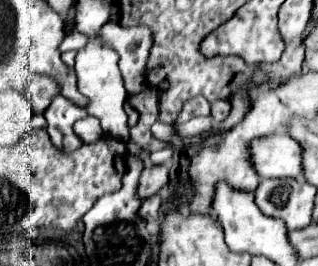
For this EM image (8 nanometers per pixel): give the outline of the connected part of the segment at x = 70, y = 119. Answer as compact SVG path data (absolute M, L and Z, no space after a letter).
M54 97L50 107L44 111L44 117L48 121L48 133L56 147L64 151L74 151L82 145L78 135L72 131L72 125L78 119L88 117L86 109L80 109L78 105L66 103L62 97Z

